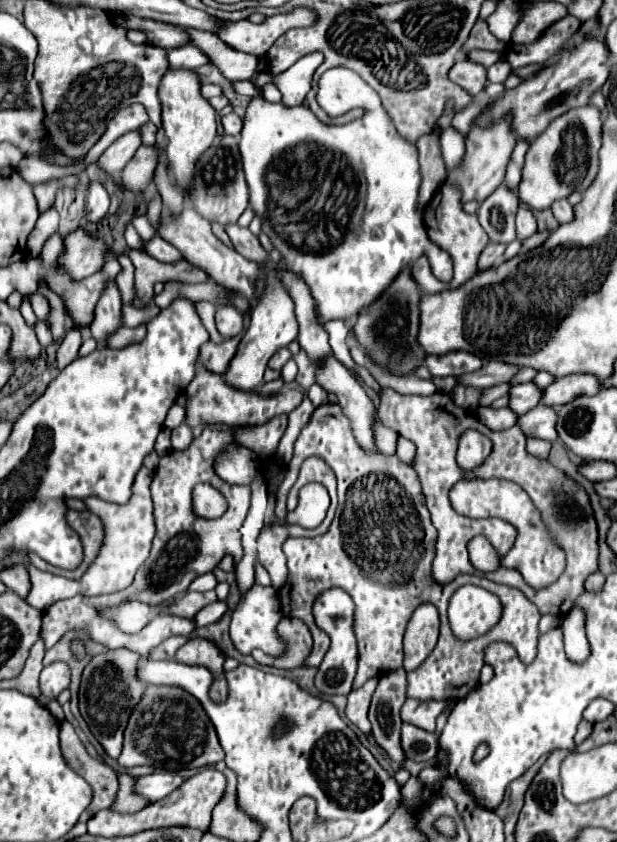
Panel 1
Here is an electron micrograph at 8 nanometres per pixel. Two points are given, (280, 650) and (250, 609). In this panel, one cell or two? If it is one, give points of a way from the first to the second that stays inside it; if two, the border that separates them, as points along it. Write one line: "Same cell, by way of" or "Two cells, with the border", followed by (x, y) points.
Same cell, by way of (255, 616)

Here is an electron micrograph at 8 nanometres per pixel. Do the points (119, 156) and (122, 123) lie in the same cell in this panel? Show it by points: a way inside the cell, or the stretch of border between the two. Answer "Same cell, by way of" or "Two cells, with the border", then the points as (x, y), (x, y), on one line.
Two cells, with the border (96, 163), (100, 156), (120, 136), (132, 130), (140, 129)

